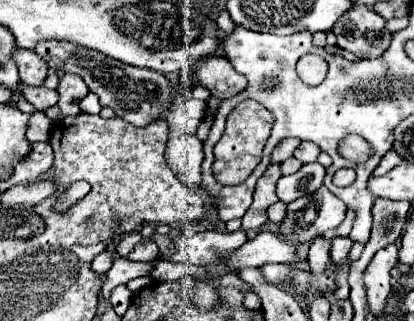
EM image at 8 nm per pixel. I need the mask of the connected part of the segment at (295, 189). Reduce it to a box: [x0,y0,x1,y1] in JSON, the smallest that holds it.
[277,162,325,204]

